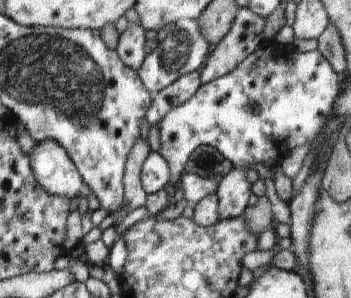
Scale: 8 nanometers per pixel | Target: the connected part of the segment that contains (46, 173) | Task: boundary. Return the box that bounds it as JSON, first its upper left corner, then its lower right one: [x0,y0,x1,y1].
[29,140,86,198]

